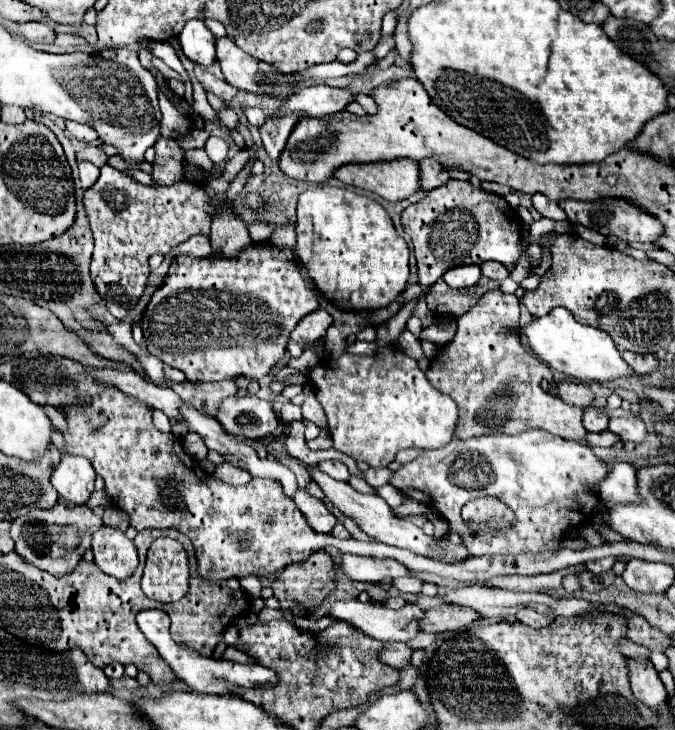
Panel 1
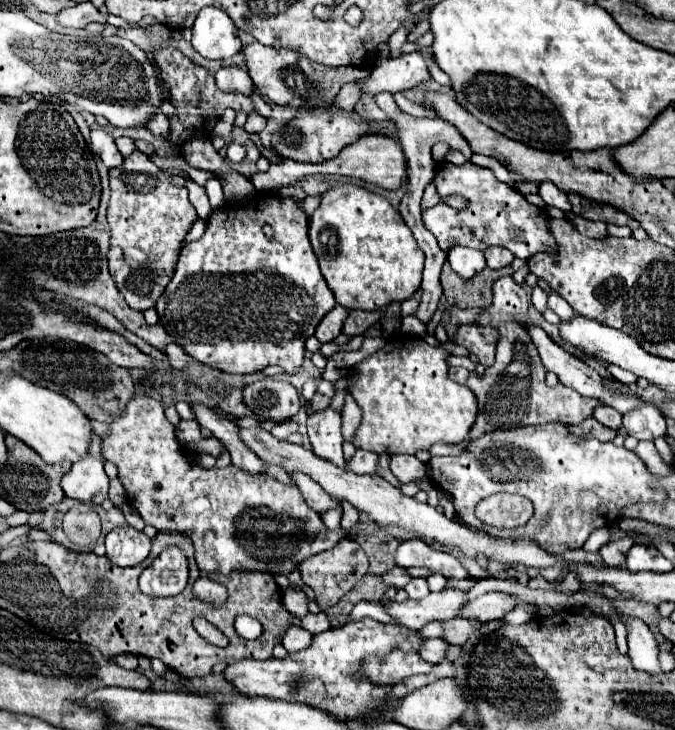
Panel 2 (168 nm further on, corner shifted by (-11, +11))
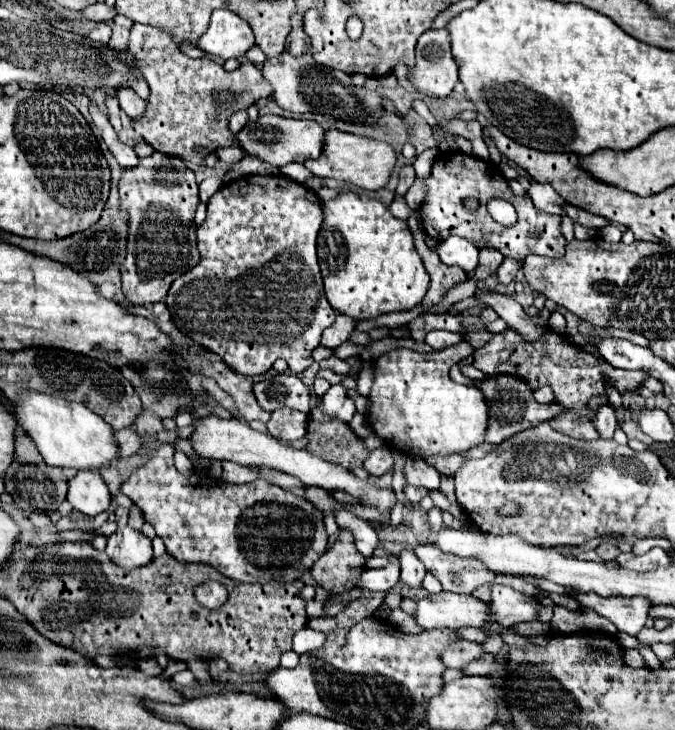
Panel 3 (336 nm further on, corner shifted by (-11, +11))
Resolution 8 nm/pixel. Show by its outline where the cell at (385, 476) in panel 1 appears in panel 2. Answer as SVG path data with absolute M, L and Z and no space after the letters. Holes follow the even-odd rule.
M391 455L391 471L401 483L411 481L431 481L427 465L415 455Z

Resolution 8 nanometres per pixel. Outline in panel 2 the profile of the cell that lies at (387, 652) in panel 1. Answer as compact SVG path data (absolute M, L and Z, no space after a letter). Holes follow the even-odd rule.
M425 639L423 649L419 649L419 655L429 663L441 663L449 647L451 645L445 639Z

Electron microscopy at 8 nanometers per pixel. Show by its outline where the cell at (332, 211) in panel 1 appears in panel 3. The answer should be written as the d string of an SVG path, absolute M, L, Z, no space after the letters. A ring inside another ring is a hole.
M353 191L339 193L335 199L323 203L323 225L317 237L317 255L325 285L325 295L331 307L355 321L373 319L391 311L413 309L427 293L429 277L423 269L419 253L415 253L413 235L405 221L393 217L393 213L379 201Z

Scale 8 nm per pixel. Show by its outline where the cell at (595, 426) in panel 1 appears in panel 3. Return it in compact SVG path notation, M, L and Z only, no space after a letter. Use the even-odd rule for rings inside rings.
M609 405L599 407L599 411L597 411L595 417L593 417L593 425L597 427L597 431L599 431L599 435L601 435L603 439L611 439L613 433L615 433L615 429L617 429L615 409L609 407Z

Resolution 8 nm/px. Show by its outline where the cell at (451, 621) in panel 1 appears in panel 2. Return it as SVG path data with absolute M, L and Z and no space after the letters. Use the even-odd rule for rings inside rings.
M487 593L477 597L475 601L469 601L461 609L461 617L475 619L481 623L503 619L511 609L515 609L519 603L517 597L507 595L507 593Z

